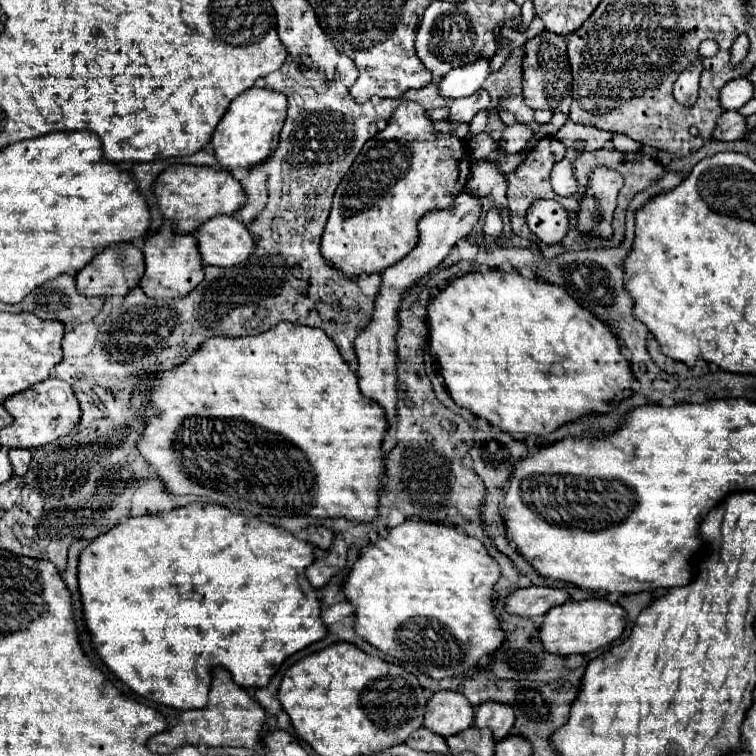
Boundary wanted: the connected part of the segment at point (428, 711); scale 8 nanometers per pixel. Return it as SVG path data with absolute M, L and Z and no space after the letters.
M435 692L425 708L423 726L439 736L457 734L473 724L473 708L459 692Z

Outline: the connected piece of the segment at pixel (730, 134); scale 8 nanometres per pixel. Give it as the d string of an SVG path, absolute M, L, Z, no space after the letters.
M731 110L731 112L723 112L723 118L719 118L713 138L739 140L745 136L745 132L747 132L747 118L737 110Z

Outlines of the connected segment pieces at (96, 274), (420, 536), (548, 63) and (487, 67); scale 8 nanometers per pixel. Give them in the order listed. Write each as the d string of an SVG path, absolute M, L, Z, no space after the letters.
M105 248L77 272L77 292L81 296L125 296L139 284L143 270L141 254L135 256L135 264L127 264L119 248Z
M405 520L391 528L387 538L369 542L361 548L351 566L343 594L355 608L355 634L381 652L399 658L427 676L441 680L447 676L465 676L467 670L485 666L491 650L503 642L503 630L493 616L493 586L499 580L499 564L487 554L485 546L453 526L441 526L419 520Z
M541 32L527 40L523 58L523 98L533 110L569 112L571 104L571 70L567 60L567 40L553 32Z
M489 58L473 60L465 66L459 66L459 68L451 70L447 76L441 78L441 82L439 82L441 94L449 96L449 98L471 96L481 88L483 80L489 74L491 74L491 60Z

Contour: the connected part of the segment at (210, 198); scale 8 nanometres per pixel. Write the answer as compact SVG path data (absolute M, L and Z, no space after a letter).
M171 164L163 170L155 180L153 194L163 218L177 222L175 232L193 232L217 214L233 214L245 200L241 184L227 170L191 164Z

